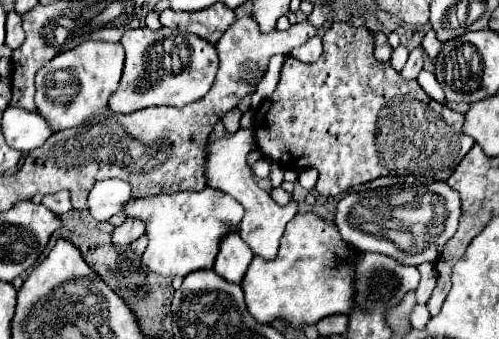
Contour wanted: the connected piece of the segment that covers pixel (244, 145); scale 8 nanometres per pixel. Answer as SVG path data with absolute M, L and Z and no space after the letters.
M241 128L239 132L235 132L229 138L209 142L205 146L203 176L205 176L207 186L223 190L225 194L233 196L245 208L245 216L239 224L239 236L247 242L247 246L253 250L255 256L259 256L263 260L273 260L277 256L279 238L283 236L287 222L297 214L297 202L293 200L293 204L289 204L289 206L277 206L273 202L273 198L257 186L257 182L253 180L253 172L247 166L247 154L251 150L255 150L253 128L245 128L245 130Z

